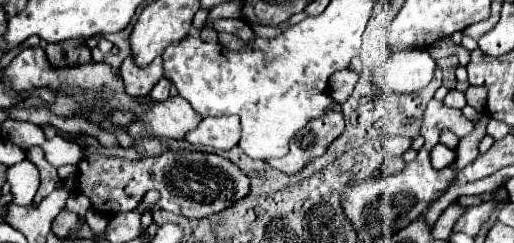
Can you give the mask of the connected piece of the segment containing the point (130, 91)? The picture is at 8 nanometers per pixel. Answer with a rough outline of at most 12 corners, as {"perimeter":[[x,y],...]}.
{"perimeter":[[127,57],[119,69],[127,95],[147,97],[163,77],[161,59],[135,67]]}

